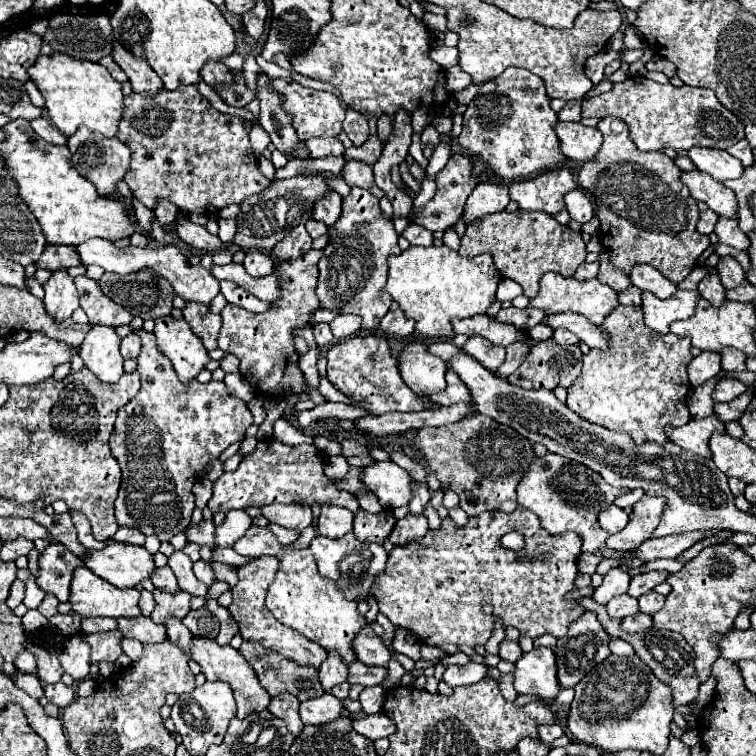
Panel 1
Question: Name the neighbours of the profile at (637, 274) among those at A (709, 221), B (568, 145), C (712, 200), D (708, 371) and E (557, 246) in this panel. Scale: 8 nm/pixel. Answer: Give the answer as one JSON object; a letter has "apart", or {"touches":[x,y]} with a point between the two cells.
{"A":"apart","B":"apart","C":"apart","D":"apart","E":"apart"}

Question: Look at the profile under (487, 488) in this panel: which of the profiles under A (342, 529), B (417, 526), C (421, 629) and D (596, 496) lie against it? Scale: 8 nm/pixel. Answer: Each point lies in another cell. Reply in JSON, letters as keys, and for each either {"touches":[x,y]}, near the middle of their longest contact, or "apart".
{"A":"apart","B":"apart","C":{"touches":[494,510]},"D":{"touches":[519,481]}}

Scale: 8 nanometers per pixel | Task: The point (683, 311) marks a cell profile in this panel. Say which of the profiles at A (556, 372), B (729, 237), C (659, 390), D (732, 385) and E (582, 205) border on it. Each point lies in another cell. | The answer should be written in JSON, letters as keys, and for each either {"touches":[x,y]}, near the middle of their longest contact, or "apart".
{"A":"apart","B":"apart","C":{"touches":[648,325]},"D":"apart","E":"apart"}

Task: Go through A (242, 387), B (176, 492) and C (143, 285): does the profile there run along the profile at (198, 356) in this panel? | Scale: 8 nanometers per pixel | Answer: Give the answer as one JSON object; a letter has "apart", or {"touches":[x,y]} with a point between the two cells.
{"A":"apart","B":{"touches":[169,361]},"C":{"touches":[162,318]}}

